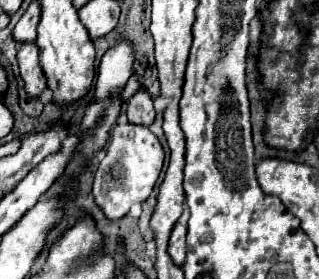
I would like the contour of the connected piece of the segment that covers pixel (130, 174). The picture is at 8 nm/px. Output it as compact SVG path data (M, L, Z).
M120 122L112 130L112 140L106 150L104 160L98 162L98 168L94 172L94 200L96 204L104 210L104 214L110 220L122 218L128 214L130 206L136 202L144 202L160 172L164 166L164 148L160 140L148 130L148 126L140 124L130 124L130 122Z

